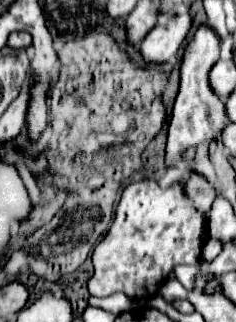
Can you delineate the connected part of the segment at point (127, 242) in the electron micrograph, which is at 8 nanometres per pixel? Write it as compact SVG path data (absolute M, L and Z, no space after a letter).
M153 179L135 181L123 189L113 223L93 249L93 273L87 289L93 297L121 291L135 301L153 299L175 265L199 261L207 233L207 213L195 209L195 203L185 193L185 185L173 183L163 189Z

